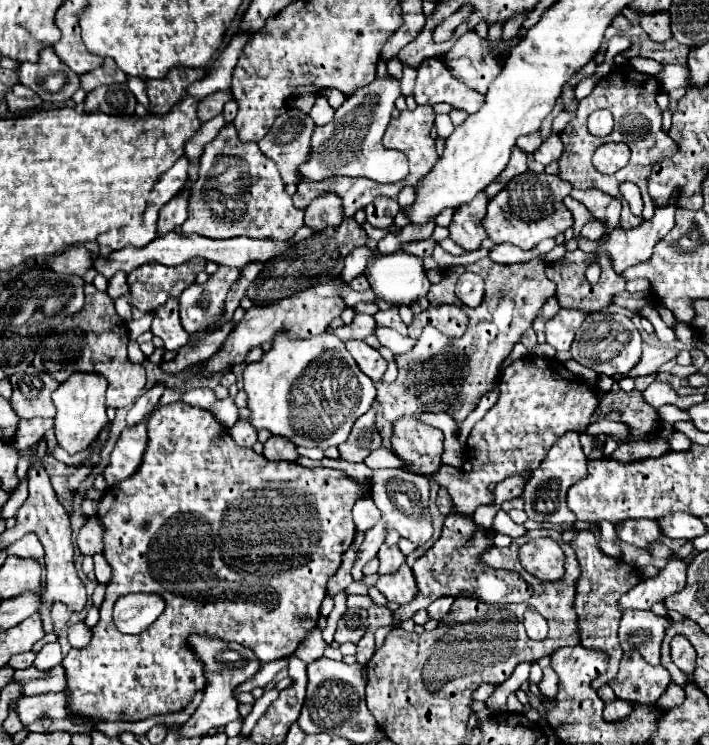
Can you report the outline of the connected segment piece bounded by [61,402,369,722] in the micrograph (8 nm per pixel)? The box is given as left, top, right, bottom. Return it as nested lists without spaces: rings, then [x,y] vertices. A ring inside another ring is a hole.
[[[175,402],[175,404],[169,404],[169,406],[155,410],[151,414],[151,418],[147,420],[147,428],[149,428],[149,442],[147,442],[147,450],[143,454],[143,462],[137,468],[137,474],[133,474],[133,478],[127,478],[125,482],[119,482],[119,484],[107,488],[107,492],[105,492],[105,496],[97,508],[99,520],[101,520],[103,530],[105,530],[105,534],[103,534],[103,544],[105,544],[103,556],[107,558],[109,566],[113,568],[113,578],[107,584],[105,600],[99,608],[101,618],[99,618],[99,624],[93,628],[91,644],[87,648],[81,648],[81,650],[71,648],[69,654],[61,662],[65,668],[65,678],[67,678],[69,714],[77,716],[77,718],[101,720],[101,722],[117,722],[117,720],[137,722],[137,720],[145,720],[145,718],[155,716],[155,714],[183,712],[187,708],[187,704],[191,704],[193,694],[197,690],[205,688],[205,678],[201,678],[201,674],[205,674],[203,664],[197,662],[193,650],[189,646],[185,646],[185,638],[191,634],[215,636],[215,638],[221,638],[225,642],[239,642],[239,644],[251,648],[261,662],[271,662],[271,660],[291,656],[297,650],[299,642],[305,638],[307,630],[317,626],[319,606],[327,594],[327,582],[337,572],[343,552],[351,546],[351,542],[355,538],[355,524],[351,518],[351,508],[359,496],[369,492],[367,482],[357,484],[353,478],[345,476],[343,472],[337,472],[331,468],[305,468],[297,462],[285,462],[285,460],[273,462],[273,460],[267,460],[263,454],[257,454],[253,448],[241,448],[233,442],[227,428],[211,412],[193,408],[185,402]],[[131,592],[153,592],[165,600],[163,614],[145,632],[141,632],[137,636],[119,632],[117,626],[113,624],[113,618],[111,618],[111,610],[113,610],[115,600],[119,596],[125,596]]]

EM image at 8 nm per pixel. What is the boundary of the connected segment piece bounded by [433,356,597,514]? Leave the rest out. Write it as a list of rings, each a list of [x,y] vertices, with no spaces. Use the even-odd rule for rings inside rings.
[[[525,356],[507,366],[501,374],[499,388],[501,396],[497,404],[473,426],[467,440],[473,470],[461,474],[461,468],[443,464],[437,474],[433,474],[433,480],[447,488],[457,512],[463,514],[473,514],[477,506],[491,504],[493,494],[489,492],[489,484],[497,484],[511,474],[533,472],[561,434],[569,430],[585,432],[597,408],[591,384],[571,374],[561,362],[551,362],[541,356]]]

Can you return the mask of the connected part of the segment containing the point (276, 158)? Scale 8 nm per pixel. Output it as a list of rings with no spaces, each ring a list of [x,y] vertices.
[[[287,110],[281,114],[267,136],[259,140],[261,152],[269,156],[287,184],[299,184],[301,176],[297,170],[301,162],[309,162],[309,138],[315,130],[315,122],[309,114],[301,114],[301,110]]]

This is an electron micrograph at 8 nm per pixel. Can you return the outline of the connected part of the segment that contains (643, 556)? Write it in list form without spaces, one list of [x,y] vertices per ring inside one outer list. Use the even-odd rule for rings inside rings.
[[[619,539],[619,546],[621,546],[621,556],[624,562],[627,562],[634,568],[641,568],[643,565],[654,565],[659,569],[666,566],[669,558],[654,558],[646,550],[637,548],[633,545],[627,544]]]

